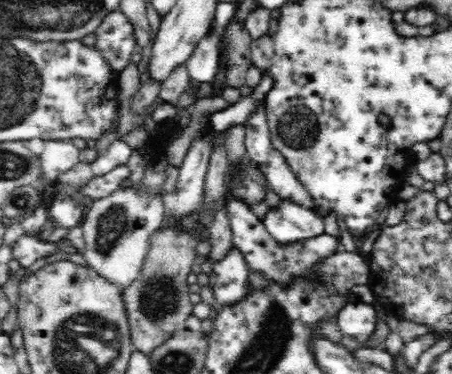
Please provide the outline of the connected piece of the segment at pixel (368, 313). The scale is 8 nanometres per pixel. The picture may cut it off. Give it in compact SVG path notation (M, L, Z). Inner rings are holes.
M349 301L340 309L336 322L345 335L350 335L360 342L369 341L374 335L377 323L375 304Z

